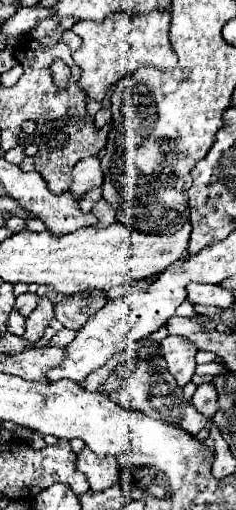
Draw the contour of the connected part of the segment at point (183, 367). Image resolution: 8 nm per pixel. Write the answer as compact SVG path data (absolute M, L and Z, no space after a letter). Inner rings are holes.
M167 336L159 344L159 354L167 362L167 370L175 376L179 388L185 388L185 384L189 384L191 376L195 374L197 346L193 346L193 342L183 336Z

